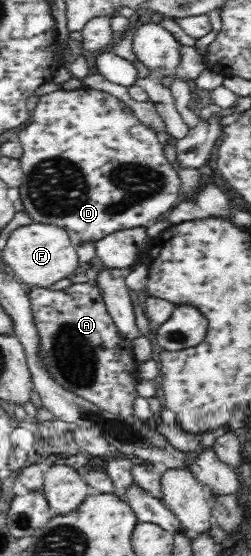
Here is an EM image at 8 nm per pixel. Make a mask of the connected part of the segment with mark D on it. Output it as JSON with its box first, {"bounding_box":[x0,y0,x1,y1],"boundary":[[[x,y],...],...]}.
{"bounding_box":[17,89,181,245],"boundary":[[[60,89],[39,97],[39,102],[29,117],[29,121],[17,133],[21,144],[23,155],[19,159],[22,162],[23,176],[19,192],[23,201],[23,209],[28,212],[34,222],[52,224],[64,228],[74,245],[78,245],[82,240],[102,239],[115,231],[135,228],[138,226],[149,226],[154,221],[164,217],[180,201],[181,179],[178,172],[171,166],[170,161],[164,157],[164,145],[166,136],[155,133],[142,125],[142,122],[132,113],[126,112],[123,104],[118,98],[104,91],[96,89]]]}

